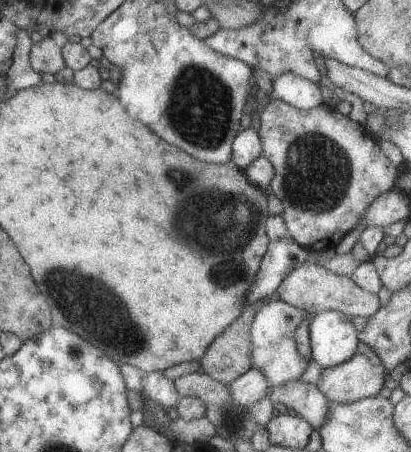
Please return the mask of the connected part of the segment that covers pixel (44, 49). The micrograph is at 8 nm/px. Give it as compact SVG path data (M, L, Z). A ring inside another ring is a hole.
M48 35L32 43L29 52L30 68L40 74L56 74L65 67L61 48Z

